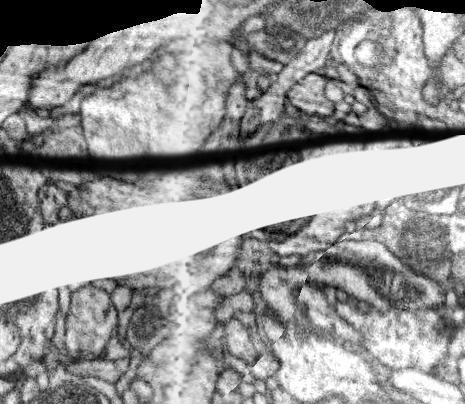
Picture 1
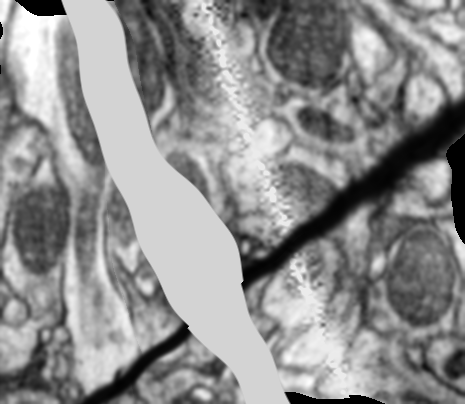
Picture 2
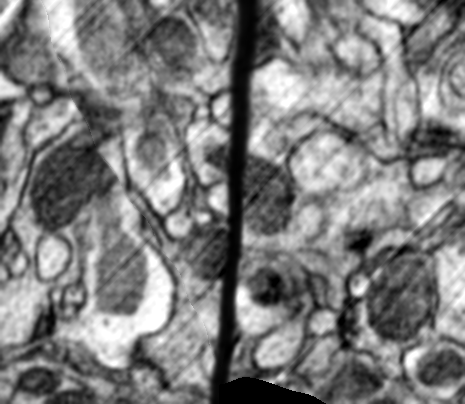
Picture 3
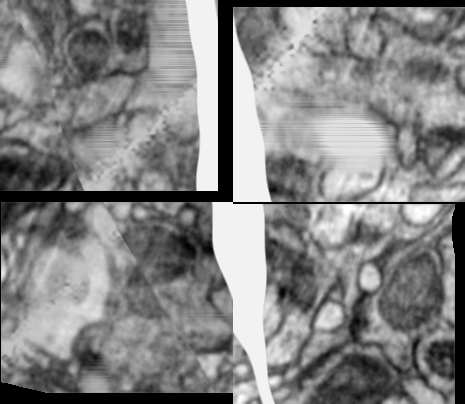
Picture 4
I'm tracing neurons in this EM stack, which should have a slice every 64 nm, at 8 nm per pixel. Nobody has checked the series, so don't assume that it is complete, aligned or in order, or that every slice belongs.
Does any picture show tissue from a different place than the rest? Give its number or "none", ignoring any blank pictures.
1

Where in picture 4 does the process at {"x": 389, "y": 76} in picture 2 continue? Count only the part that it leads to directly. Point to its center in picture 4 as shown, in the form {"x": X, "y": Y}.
{"x": 334, "y": 27}

